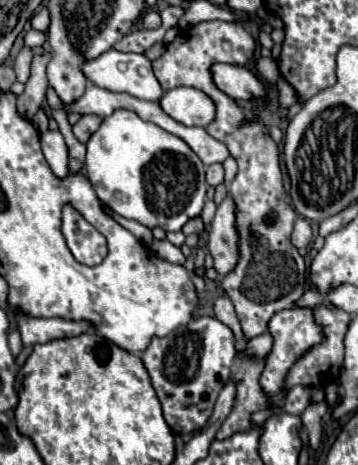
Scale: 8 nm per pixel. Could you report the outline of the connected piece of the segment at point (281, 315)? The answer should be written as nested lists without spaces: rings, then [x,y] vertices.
[[[291,309],[291,311],[279,311],[277,315],[273,315],[273,319],[269,321],[269,333],[273,335],[275,343],[273,343],[273,349],[269,351],[267,355],[267,365],[265,365],[265,371],[261,375],[261,385],[263,385],[263,391],[271,395],[271,401],[273,405],[281,405],[283,403],[283,381],[285,381],[285,375],[289,371],[289,367],[293,365],[293,361],[297,357],[301,357],[307,349],[311,349],[313,345],[321,343],[323,335],[321,335],[321,329],[315,325],[313,321],[313,313],[311,309]]]

